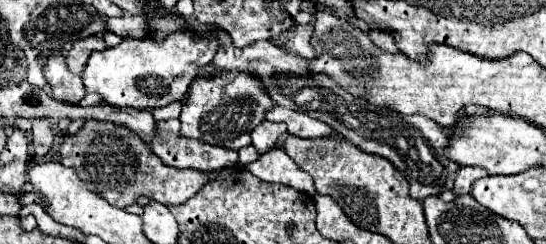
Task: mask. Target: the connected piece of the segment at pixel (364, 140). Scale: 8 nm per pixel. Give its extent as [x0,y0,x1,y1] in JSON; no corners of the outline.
[185,17,459,201]

